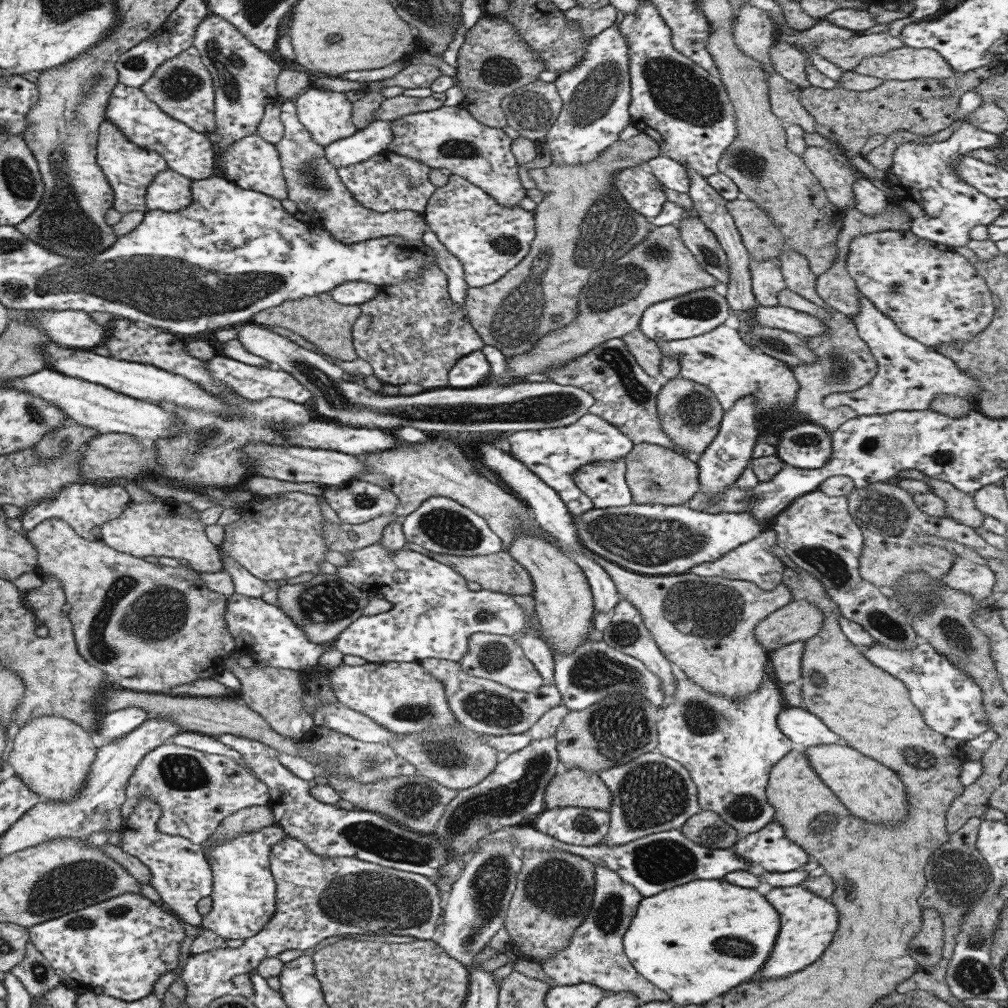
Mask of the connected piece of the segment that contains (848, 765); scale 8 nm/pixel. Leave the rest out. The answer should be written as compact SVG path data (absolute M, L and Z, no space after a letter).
M820 743L804 748L804 751L809 765L820 780L854 816L870 820L870 822L878 822L878 824L902 822L908 816L910 805L906 799L905 786L890 768L886 768L880 762L856 752L850 746L842 746L842 744Z

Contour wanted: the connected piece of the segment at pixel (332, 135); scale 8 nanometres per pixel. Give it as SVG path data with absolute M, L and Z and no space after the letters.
M310 87L294 99L299 121L313 139L324 148L332 141L352 136L357 131L352 123L353 102L343 92L334 92L322 87Z

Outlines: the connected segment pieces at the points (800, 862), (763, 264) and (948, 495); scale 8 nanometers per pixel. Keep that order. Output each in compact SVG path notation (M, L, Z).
M773 820L758 832L743 835L731 851L759 872L791 872L802 869L813 858L786 838L784 827Z
M750 260L751 291L759 305L778 306L777 294L786 288L785 278L781 271L781 260Z
M924 478L931 492L941 497L947 504L947 516L959 523L976 528L983 524L986 514L976 508L975 492L962 492L946 481Z

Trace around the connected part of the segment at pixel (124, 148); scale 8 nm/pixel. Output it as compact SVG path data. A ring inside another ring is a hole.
M104 120L99 126L97 163L114 193L113 208L118 212L140 211L145 214L146 191L151 180L167 168L166 159L157 152L144 150L130 142L117 126Z

